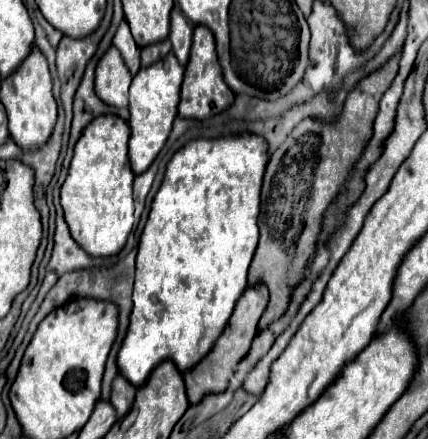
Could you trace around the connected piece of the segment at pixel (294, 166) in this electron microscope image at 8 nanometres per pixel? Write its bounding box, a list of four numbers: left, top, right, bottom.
[249,56,399,332]

